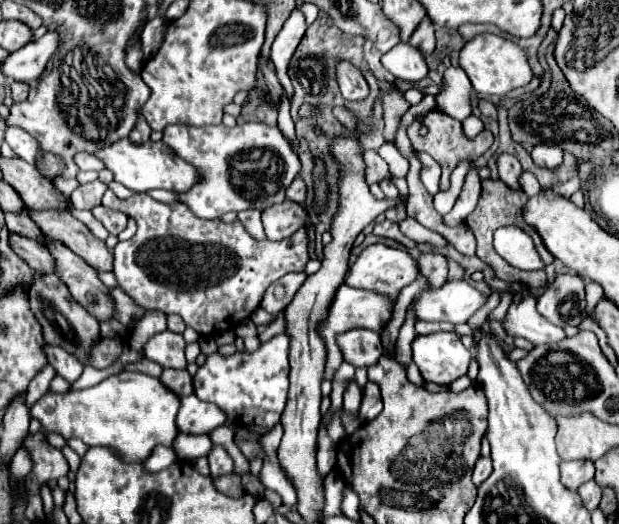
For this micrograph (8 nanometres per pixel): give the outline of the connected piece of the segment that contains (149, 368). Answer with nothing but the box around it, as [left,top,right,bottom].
[125,358,161,376]

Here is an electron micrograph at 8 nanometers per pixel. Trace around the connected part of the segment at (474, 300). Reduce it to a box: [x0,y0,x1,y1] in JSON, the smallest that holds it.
[409,280,485,322]

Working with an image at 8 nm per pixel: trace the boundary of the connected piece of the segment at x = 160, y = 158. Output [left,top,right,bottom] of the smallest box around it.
[95,138,197,192]

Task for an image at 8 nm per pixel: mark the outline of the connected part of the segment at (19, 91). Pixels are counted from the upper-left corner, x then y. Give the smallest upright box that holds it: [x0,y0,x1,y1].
[11,82,29,102]

